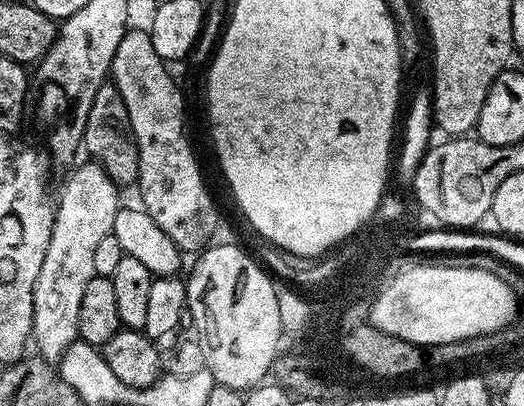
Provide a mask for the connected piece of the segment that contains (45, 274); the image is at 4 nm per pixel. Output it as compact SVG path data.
M87 161L68 180L64 183L64 188L60 191L60 199L55 200L54 206L56 208L56 220L52 226L52 232L50 233L50 245L46 245L46 261L42 261L42 269L38 273L38 281L34 281L34 317L32 318L32 333L31 338L36 339L36 347L38 350L39 358L47 359L49 361L58 361L66 353L66 349L70 349L72 343L77 342L79 336L79 314L82 308L82 297L85 296L86 285L90 284L92 278L96 277L96 270L94 269L94 256L98 249L98 245L106 238L106 236L112 234L112 226L114 225L114 217L119 213L122 200L120 200L121 188L111 177L100 168L99 163L95 161Z

